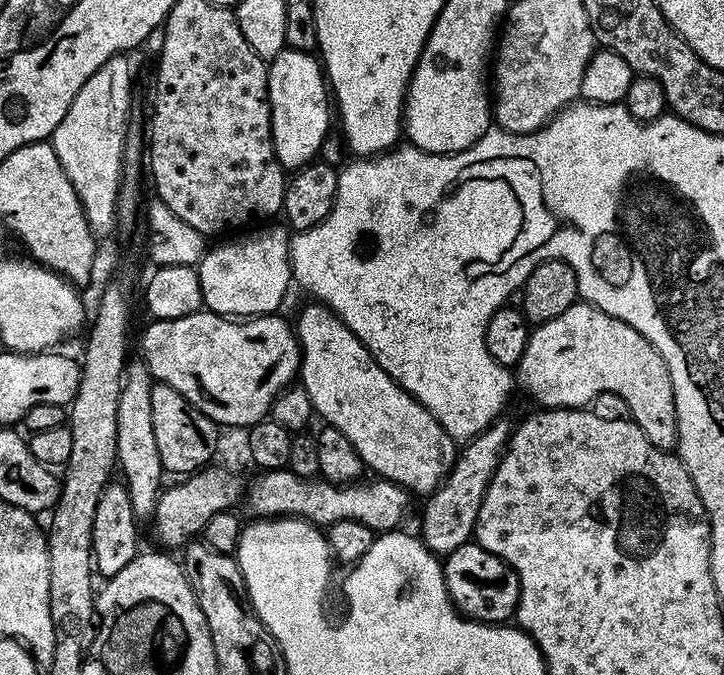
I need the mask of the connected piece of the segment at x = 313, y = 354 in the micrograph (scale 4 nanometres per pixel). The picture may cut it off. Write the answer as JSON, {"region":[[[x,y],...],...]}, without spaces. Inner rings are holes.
{"region":[[[319,302],[311,303],[301,310],[300,317],[294,320],[294,327],[296,338],[300,342],[298,376],[306,394],[310,394],[315,415],[319,419],[321,416],[325,425],[332,425],[341,431],[360,456],[363,467],[368,470],[373,468],[377,477],[401,484],[413,493],[435,492],[454,466],[458,451],[457,441],[446,434],[446,430],[442,430],[437,420],[406,389],[390,379],[386,370],[382,370],[366,350],[364,343],[340,321],[335,312]]]}

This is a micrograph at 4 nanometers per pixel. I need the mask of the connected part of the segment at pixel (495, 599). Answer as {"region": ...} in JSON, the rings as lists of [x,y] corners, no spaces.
{"region":[[[469,542],[443,557],[442,567],[448,601],[467,620],[476,620],[479,624],[504,624],[515,617],[520,601],[518,574],[498,558],[498,554],[490,554],[482,545]]]}

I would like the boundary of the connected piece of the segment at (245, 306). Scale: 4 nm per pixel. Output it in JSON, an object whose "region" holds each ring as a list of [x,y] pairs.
{"region":[[[248,236],[245,240],[232,238],[229,244],[220,244],[217,248],[209,247],[200,259],[198,271],[200,274],[200,290],[202,304],[209,312],[216,312],[220,316],[229,318],[251,318],[263,316],[277,311],[276,308],[284,300],[284,291],[288,284],[293,283],[292,266],[287,255],[276,256],[276,240],[272,236]]]}

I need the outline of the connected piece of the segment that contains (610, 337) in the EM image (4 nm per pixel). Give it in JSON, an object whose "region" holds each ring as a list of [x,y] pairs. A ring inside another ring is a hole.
{"region":[[[577,302],[570,306],[570,310],[566,310],[566,314],[558,314],[558,318],[554,318],[545,324],[537,324],[529,331],[528,341],[524,347],[522,358],[514,365],[514,380],[524,392],[529,392],[534,399],[540,403],[545,409],[554,408],[584,408],[591,402],[595,396],[600,396],[603,392],[609,392],[612,396],[617,396],[626,407],[629,408],[631,419],[646,434],[646,438],[654,446],[665,450],[672,450],[678,444],[678,422],[676,421],[676,407],[674,406],[674,386],[670,382],[670,370],[666,366],[666,362],[658,354],[658,350],[652,343],[646,339],[638,330],[634,330],[634,326],[630,326],[626,322],[622,322],[618,318],[614,318],[610,314],[606,314],[602,310],[598,310],[593,304],[587,302]]]}

